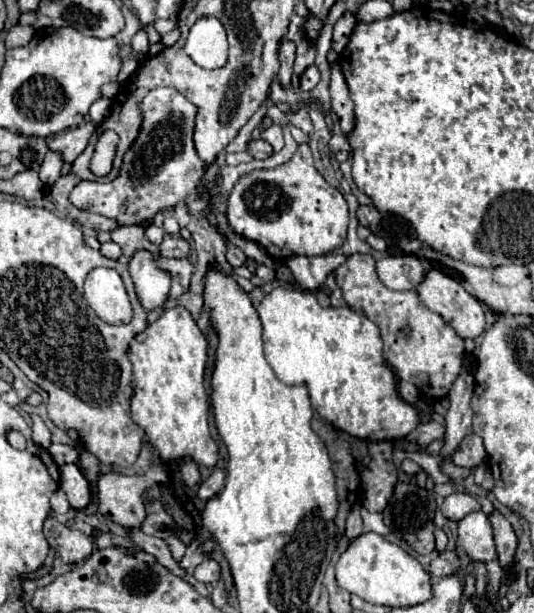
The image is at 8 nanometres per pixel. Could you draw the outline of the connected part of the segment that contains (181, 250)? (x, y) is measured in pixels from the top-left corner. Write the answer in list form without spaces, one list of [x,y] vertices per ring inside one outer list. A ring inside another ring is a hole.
[[[165,235],[163,243],[159,245],[159,253],[163,257],[189,257],[191,255],[191,247],[183,237],[173,237],[173,235]]]

